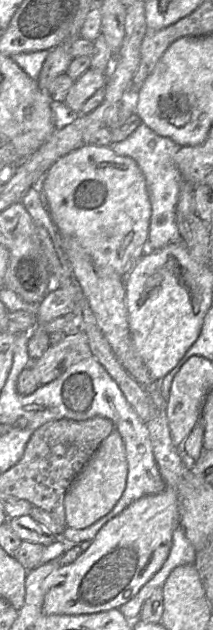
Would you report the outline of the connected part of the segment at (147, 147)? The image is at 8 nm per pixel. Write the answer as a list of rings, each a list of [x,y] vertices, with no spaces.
[[[142,122],[125,140],[113,142],[110,147],[118,155],[133,158],[144,174],[151,202],[147,251],[154,251],[170,243],[181,241],[182,237],[176,221],[176,207],[182,175],[174,163],[174,156],[180,146],[171,139],[156,134]]]

